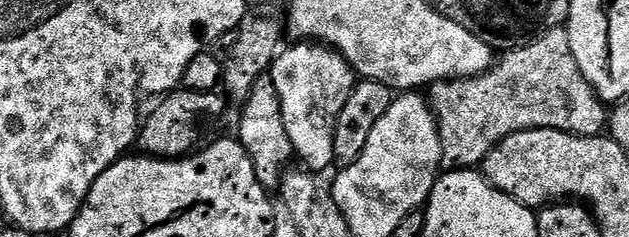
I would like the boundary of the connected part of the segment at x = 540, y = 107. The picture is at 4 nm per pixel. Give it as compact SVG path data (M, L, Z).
M566 29L549 30L545 34L540 34L527 46L518 46L516 50L506 51L503 58L494 63L491 69L486 70L484 74L478 74L476 78L452 78L446 82L436 82L429 90L429 105L431 111L435 114L435 123L439 125L439 140L441 142L441 152L443 153L442 165L447 168L475 168L478 167L489 156L489 152L505 136L513 136L513 132L522 130L540 130L549 128L550 130L560 130L566 134L579 134L583 138L594 138L604 133L605 127L609 122L609 110L597 95L595 89L585 80L581 68L577 68L577 60L573 56L573 48L569 48L569 36Z

